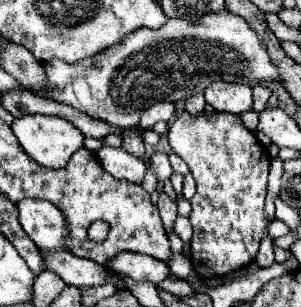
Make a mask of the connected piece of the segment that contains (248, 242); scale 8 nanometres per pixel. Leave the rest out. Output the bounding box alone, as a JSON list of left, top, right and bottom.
[169,110,271,280]

